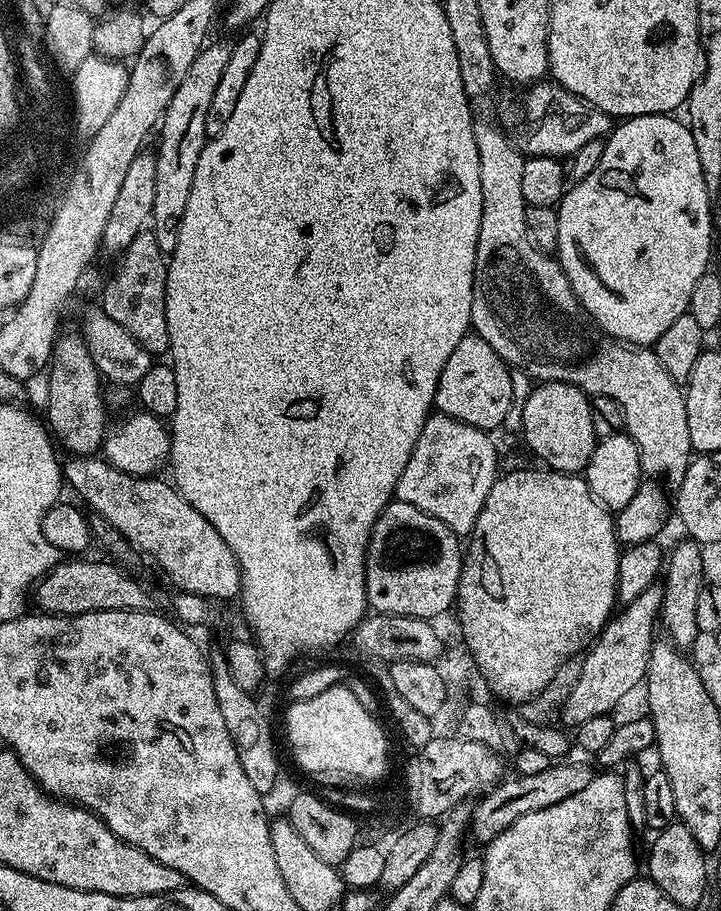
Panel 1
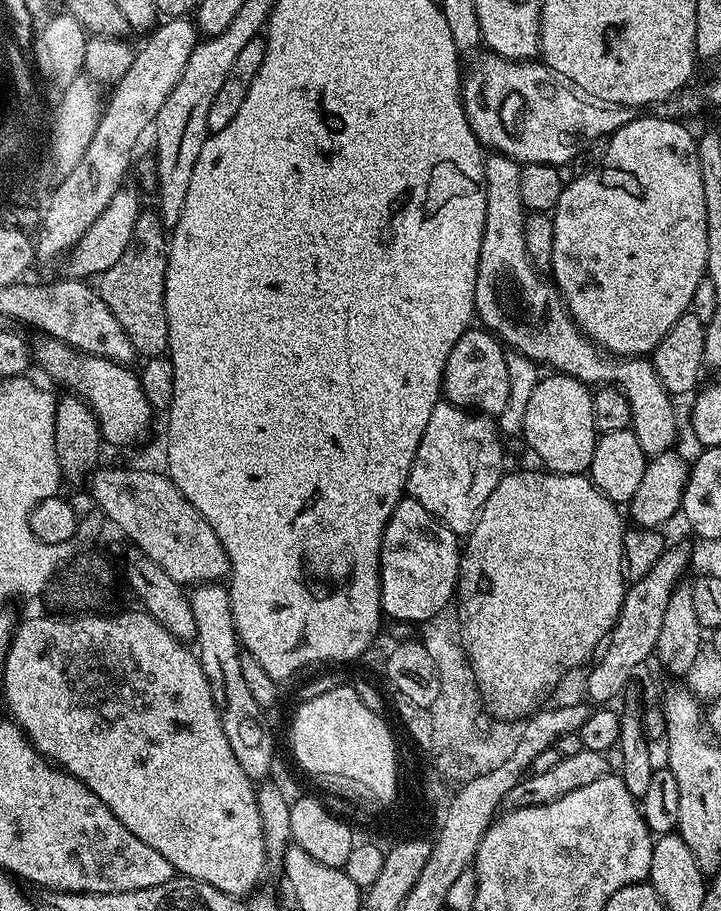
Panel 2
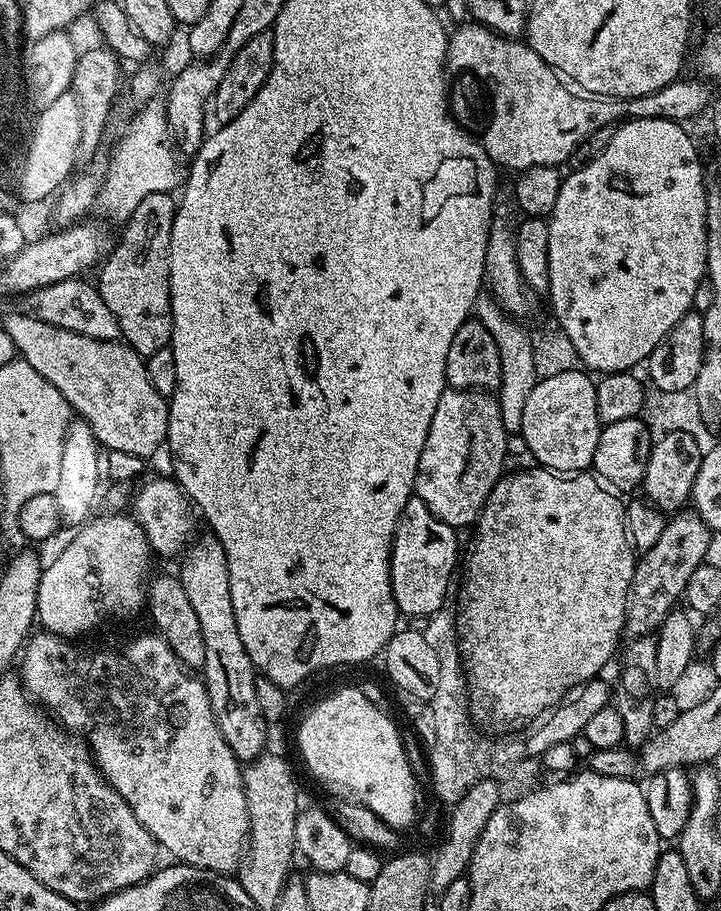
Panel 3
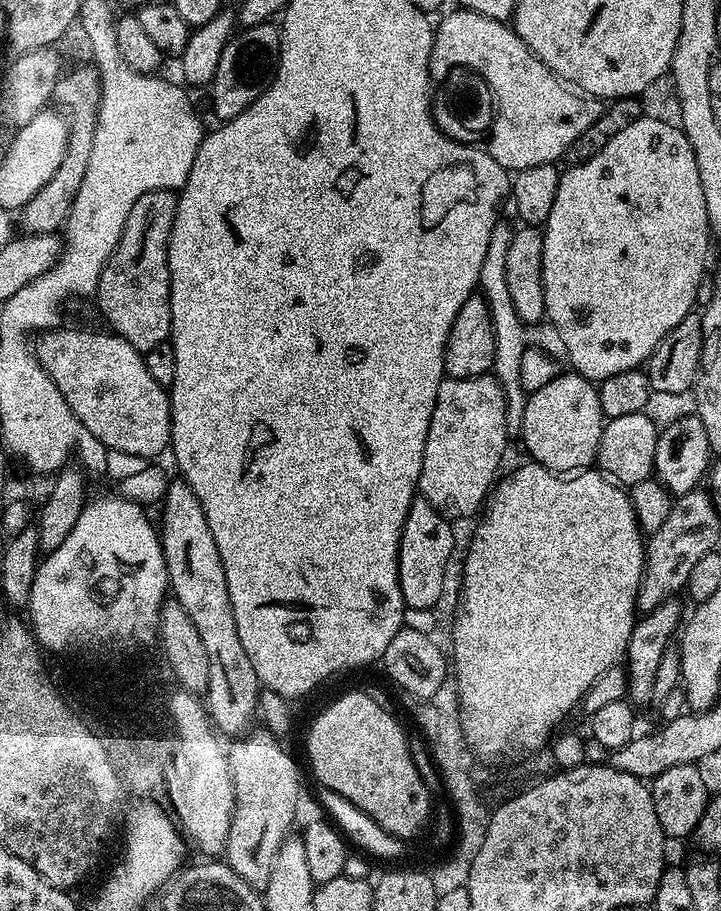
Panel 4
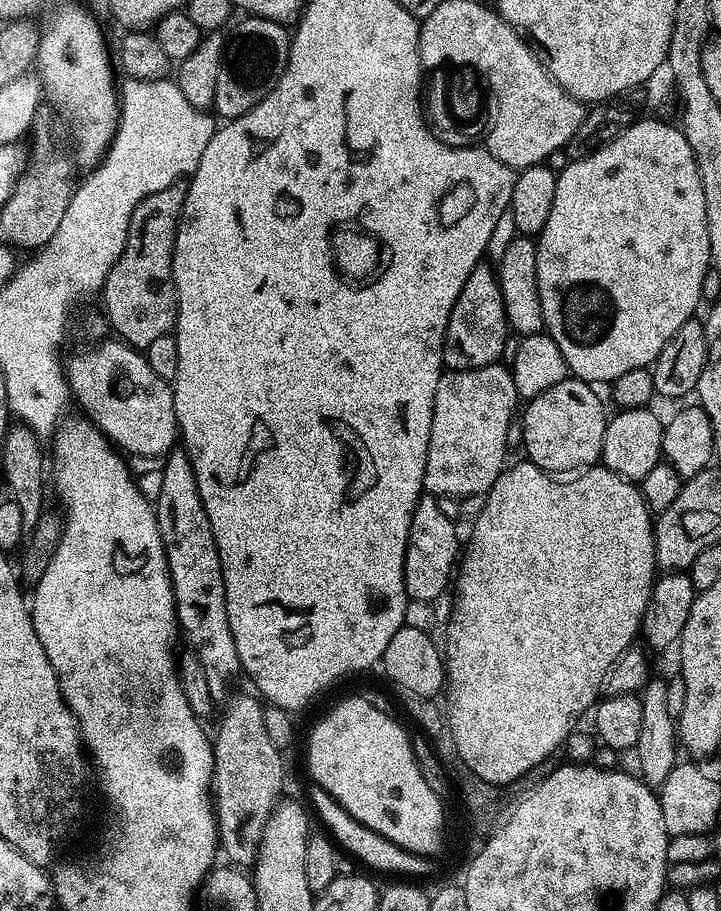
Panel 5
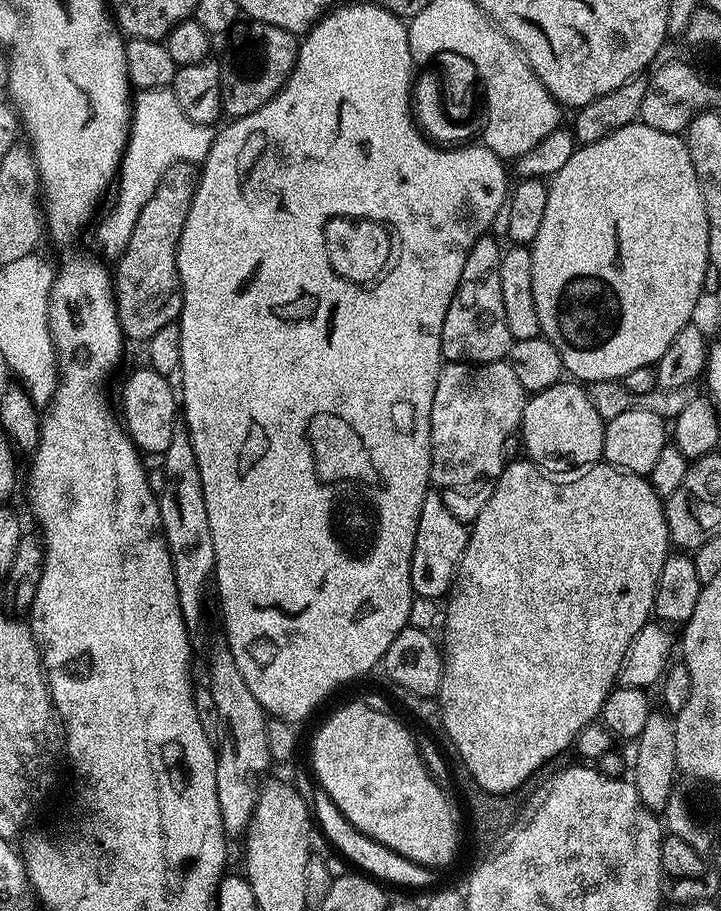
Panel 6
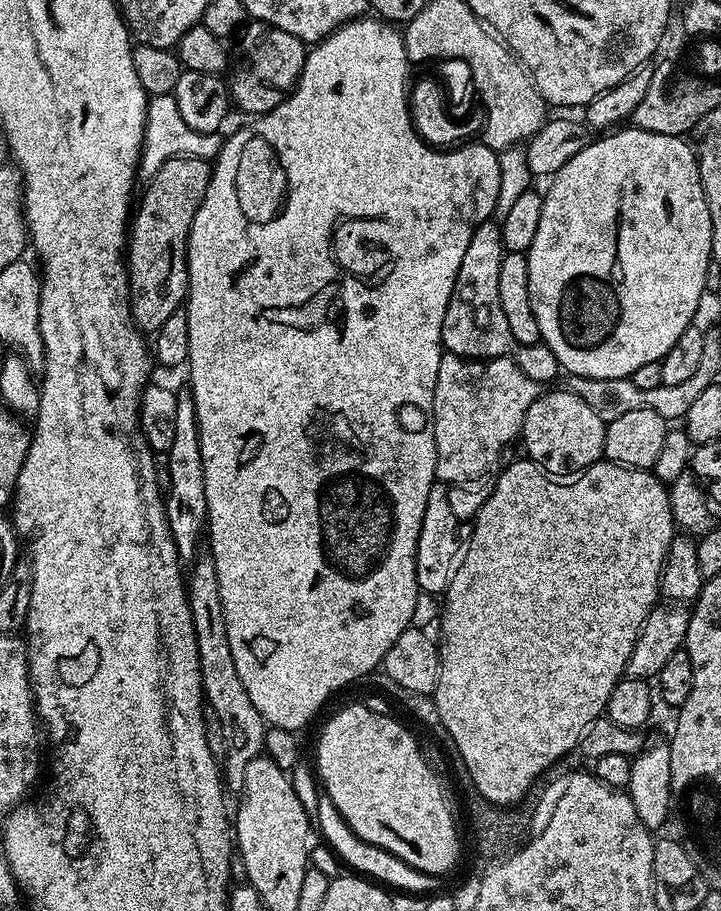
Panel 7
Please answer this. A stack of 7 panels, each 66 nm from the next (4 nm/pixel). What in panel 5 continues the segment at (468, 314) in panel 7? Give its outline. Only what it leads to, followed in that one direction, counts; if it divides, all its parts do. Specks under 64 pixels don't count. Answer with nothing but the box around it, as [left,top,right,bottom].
[444,262,510,372]

